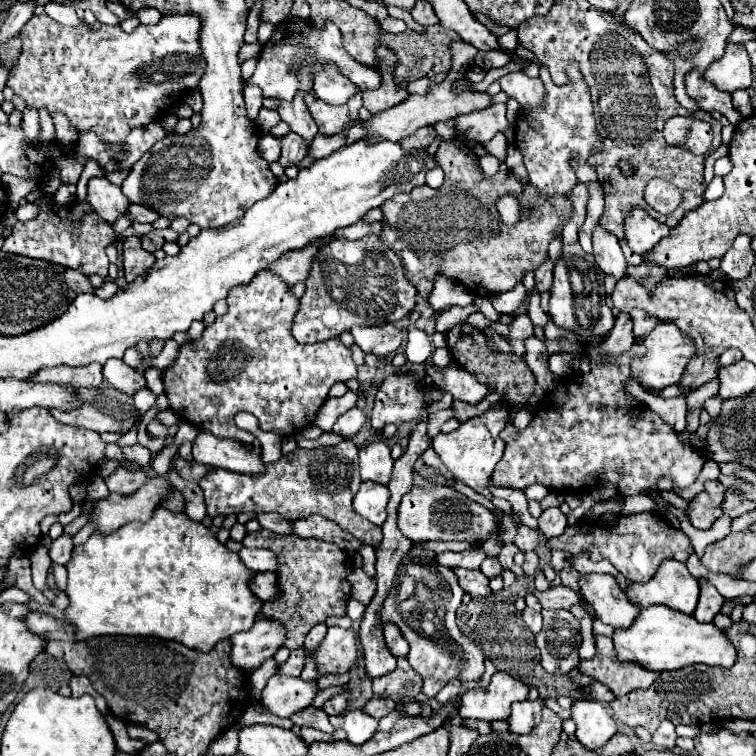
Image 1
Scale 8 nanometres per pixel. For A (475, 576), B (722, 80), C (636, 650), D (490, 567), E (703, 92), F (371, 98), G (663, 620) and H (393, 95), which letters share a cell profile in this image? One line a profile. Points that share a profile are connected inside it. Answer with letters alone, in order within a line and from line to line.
A
B
C G
D
E
F H

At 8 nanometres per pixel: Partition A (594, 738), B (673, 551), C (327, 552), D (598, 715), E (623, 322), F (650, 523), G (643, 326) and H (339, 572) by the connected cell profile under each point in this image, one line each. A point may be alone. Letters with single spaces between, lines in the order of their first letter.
A D
B F
C H
E
G

